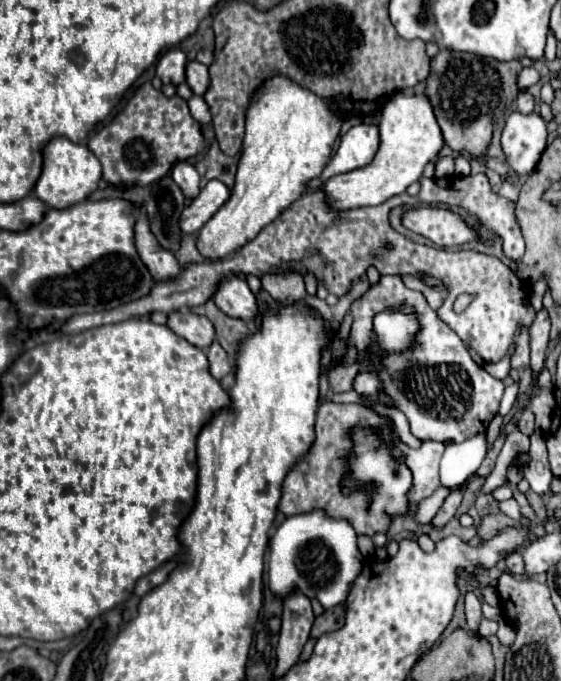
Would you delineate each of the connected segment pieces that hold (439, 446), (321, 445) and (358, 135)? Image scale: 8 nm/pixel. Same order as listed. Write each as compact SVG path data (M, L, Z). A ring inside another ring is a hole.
M397 441L393 453L401 457L407 467L413 471L413 487L409 491L409 503L415 505L425 497L433 495L439 483L439 461L445 450L445 444L439 441L425 441L419 449L411 449L405 443Z
M325 401L325 403L319 405L317 423L315 423L315 441L309 447L309 451L303 455L303 459L283 479L279 511L285 517L319 509L319 511L325 511L327 517L349 521L349 525L355 529L357 535L373 537L375 533L387 533L387 529L391 525L391 519L385 513L379 513L379 515L367 513L367 495L365 493L357 491L357 493L351 493L349 497L345 497L339 489L339 477L345 471L345 455L351 449L351 439L349 439L347 431L353 429L355 425L381 427L381 435L385 439L389 439L387 419L379 417L371 409L365 409L363 405L357 405L357 403L337 405L333 401Z
M355 125L351 127L339 141L337 153L331 157L327 167L319 177L307 183L307 189L317 189L323 181L327 181L333 175L347 173L359 167L365 167L373 161L375 153L379 149L379 131L375 125Z

